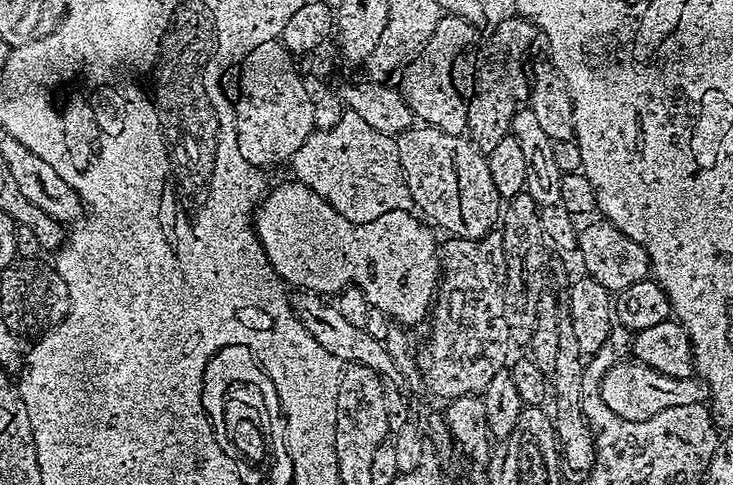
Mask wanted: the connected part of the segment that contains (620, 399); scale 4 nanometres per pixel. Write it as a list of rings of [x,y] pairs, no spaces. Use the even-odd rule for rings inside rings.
[[[627,359],[609,366],[600,383],[602,402],[606,402],[606,406],[610,406],[614,414],[618,414],[618,418],[645,420],[674,406],[704,404],[709,399],[708,390],[699,379],[676,380],[673,376],[658,374],[658,370],[650,366],[637,364],[635,359]]]

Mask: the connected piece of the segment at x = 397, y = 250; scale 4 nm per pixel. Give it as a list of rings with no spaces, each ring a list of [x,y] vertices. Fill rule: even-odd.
[[[291,183],[280,184],[273,192],[271,189],[254,209],[256,237],[264,247],[270,266],[285,285],[317,294],[339,294],[345,288],[355,286],[360,288],[371,307],[382,310],[385,316],[394,318],[395,323],[401,326],[423,325],[440,278],[438,240],[432,237],[433,229],[419,215],[411,216],[404,208],[373,220],[347,220],[343,213],[334,210],[321,196],[314,194],[307,184]]]

